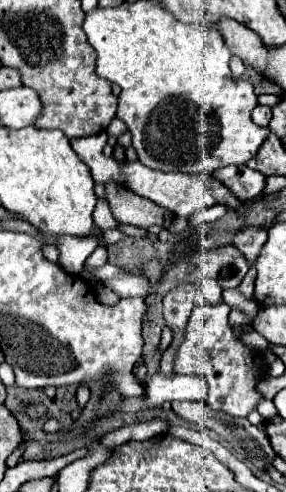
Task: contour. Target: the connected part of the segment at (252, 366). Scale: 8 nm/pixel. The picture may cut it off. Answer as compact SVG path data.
M200 304L192 310L192 316L184 330L184 340L174 356L174 374L204 376L208 380L208 398L210 398L210 406L214 406L214 410L222 410L222 412L234 414L234 416L248 416L262 402L262 394L256 390L256 386L264 380L266 364L262 362L260 352L250 350L246 344L242 344L238 338L234 338L232 328L228 324L228 310L230 310L228 304L218 304L218 306Z

